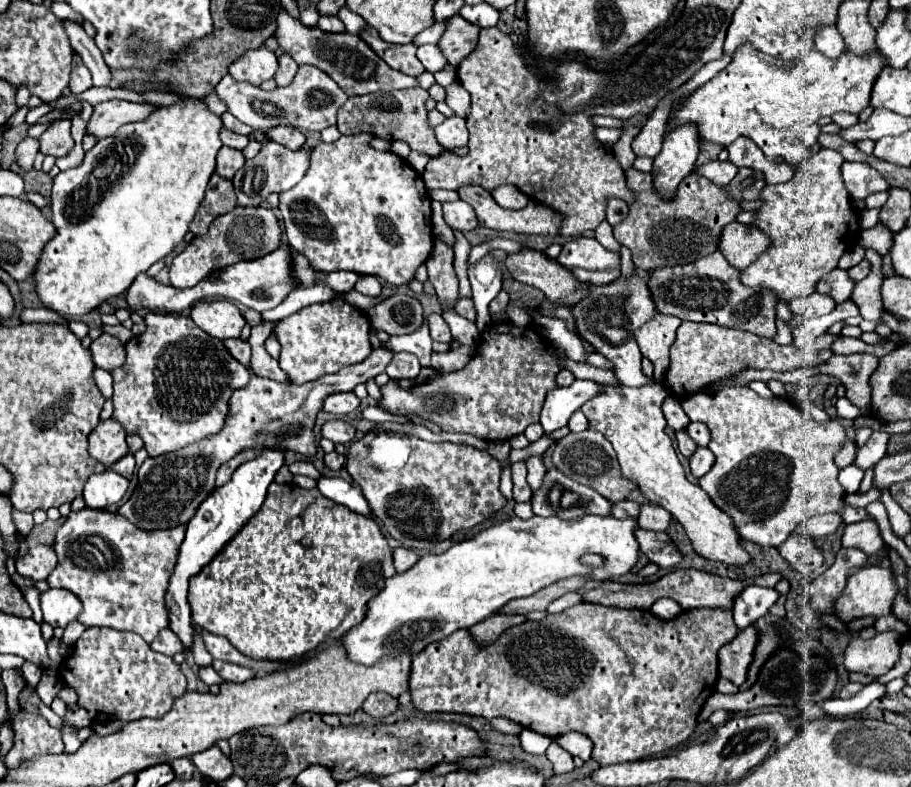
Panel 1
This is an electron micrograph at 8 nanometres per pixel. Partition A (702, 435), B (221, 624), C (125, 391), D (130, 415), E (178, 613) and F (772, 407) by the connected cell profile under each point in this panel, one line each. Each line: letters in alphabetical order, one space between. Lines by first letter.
A
B
C D
E
F

